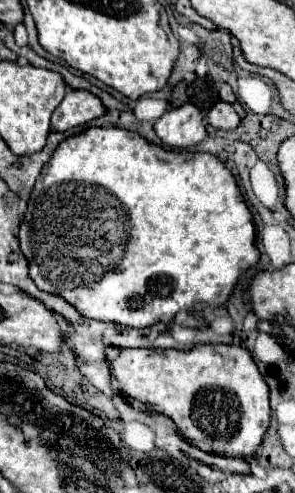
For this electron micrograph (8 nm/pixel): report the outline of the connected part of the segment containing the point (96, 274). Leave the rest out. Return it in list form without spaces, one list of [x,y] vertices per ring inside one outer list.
[[[88,127],[82,133],[64,139],[50,161],[44,165],[38,183],[34,183],[34,191],[30,193],[28,207],[22,215],[18,243],[24,257],[30,263],[30,279],[36,283],[40,291],[62,297],[66,303],[76,307],[76,311],[86,319],[112,321],[126,327],[150,327],[154,323],[168,323],[178,311],[200,311],[204,307],[218,307],[226,303],[234,283],[242,275],[244,269],[258,263],[260,253],[256,249],[256,229],[252,223],[252,215],[244,203],[244,197],[236,185],[230,169],[212,153],[188,153],[188,151],[168,151],[158,145],[148,143],[142,135],[134,131],[126,131],[120,127]]]

